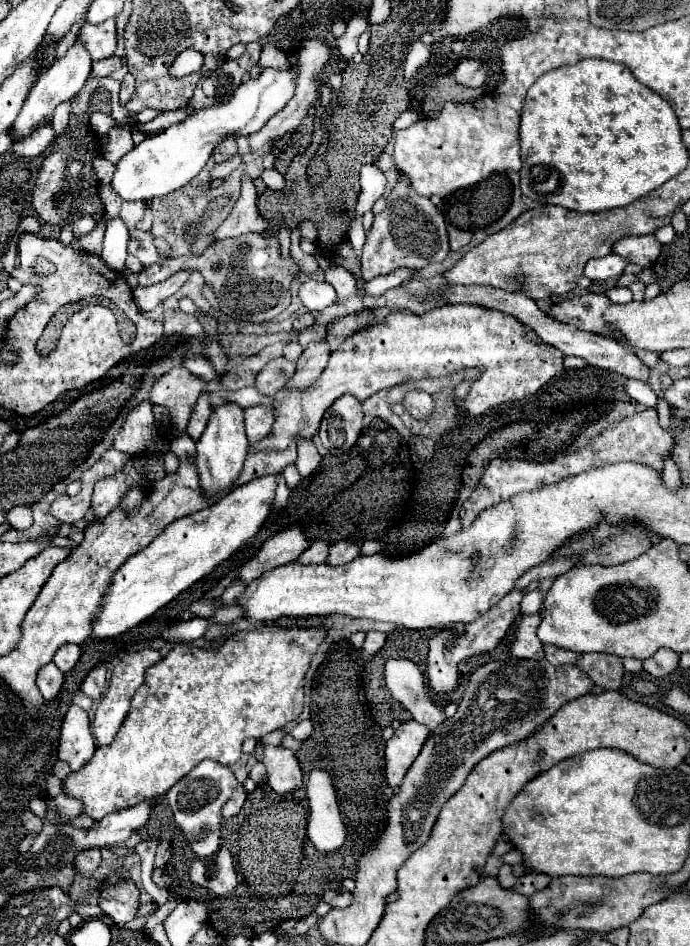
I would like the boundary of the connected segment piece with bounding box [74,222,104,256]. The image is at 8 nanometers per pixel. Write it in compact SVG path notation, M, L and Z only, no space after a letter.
M98 222L92 232L82 234L82 236L74 234L74 242L80 244L86 252L100 256L100 252L102 252L102 236L104 236L104 222Z

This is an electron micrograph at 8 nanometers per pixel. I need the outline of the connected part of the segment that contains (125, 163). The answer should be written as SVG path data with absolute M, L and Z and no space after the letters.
M296 56L288 58L292 66L288 70L266 68L258 78L252 78L238 86L230 102L214 104L204 108L180 124L174 124L152 138L146 138L132 152L128 152L114 170L112 190L126 202L142 200L148 202L158 196L166 196L184 184L188 184L208 162L218 140L226 134L248 136L260 130L268 118L280 112L286 102L294 96L294 78L296 78Z

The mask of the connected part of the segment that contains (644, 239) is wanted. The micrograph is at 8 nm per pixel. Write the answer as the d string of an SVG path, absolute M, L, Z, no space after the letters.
M650 234L650 236L626 236L620 242L614 242L612 252L628 262L648 268L658 258L660 248L662 248L660 242Z

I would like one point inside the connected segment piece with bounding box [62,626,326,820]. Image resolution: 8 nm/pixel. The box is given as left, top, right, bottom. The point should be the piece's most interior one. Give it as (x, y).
(194, 704)

